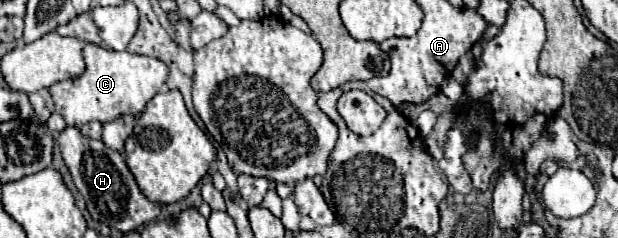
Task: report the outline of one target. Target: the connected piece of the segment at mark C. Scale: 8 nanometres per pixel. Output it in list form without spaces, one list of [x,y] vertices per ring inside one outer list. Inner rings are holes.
[[[84,45],[86,71],[68,81],[60,81],[50,87],[52,99],[56,103],[56,113],[60,113],[68,125],[80,127],[90,121],[108,123],[122,115],[140,115],[146,103],[158,93],[158,89],[168,79],[168,67],[154,57],[134,55],[128,51],[108,51],[98,45]]]

